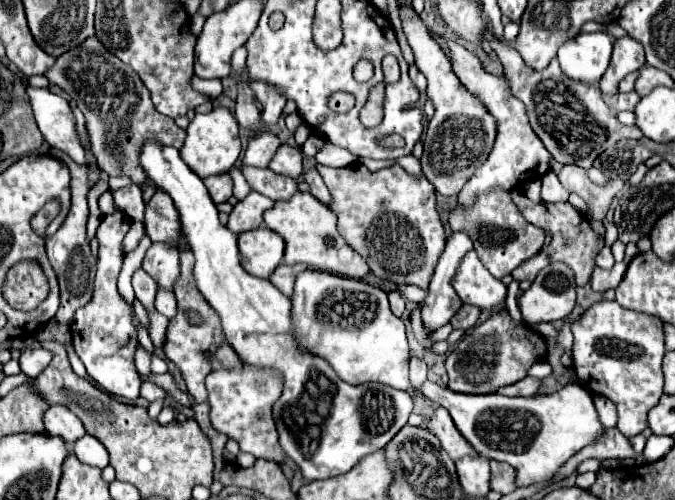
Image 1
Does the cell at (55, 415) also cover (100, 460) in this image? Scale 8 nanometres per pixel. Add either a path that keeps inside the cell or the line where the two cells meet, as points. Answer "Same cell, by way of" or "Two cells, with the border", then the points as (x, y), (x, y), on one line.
Two cells, with the border (70, 446), (73, 445), (74, 442), (80, 440), (80, 438), (83, 438), (87, 433)

